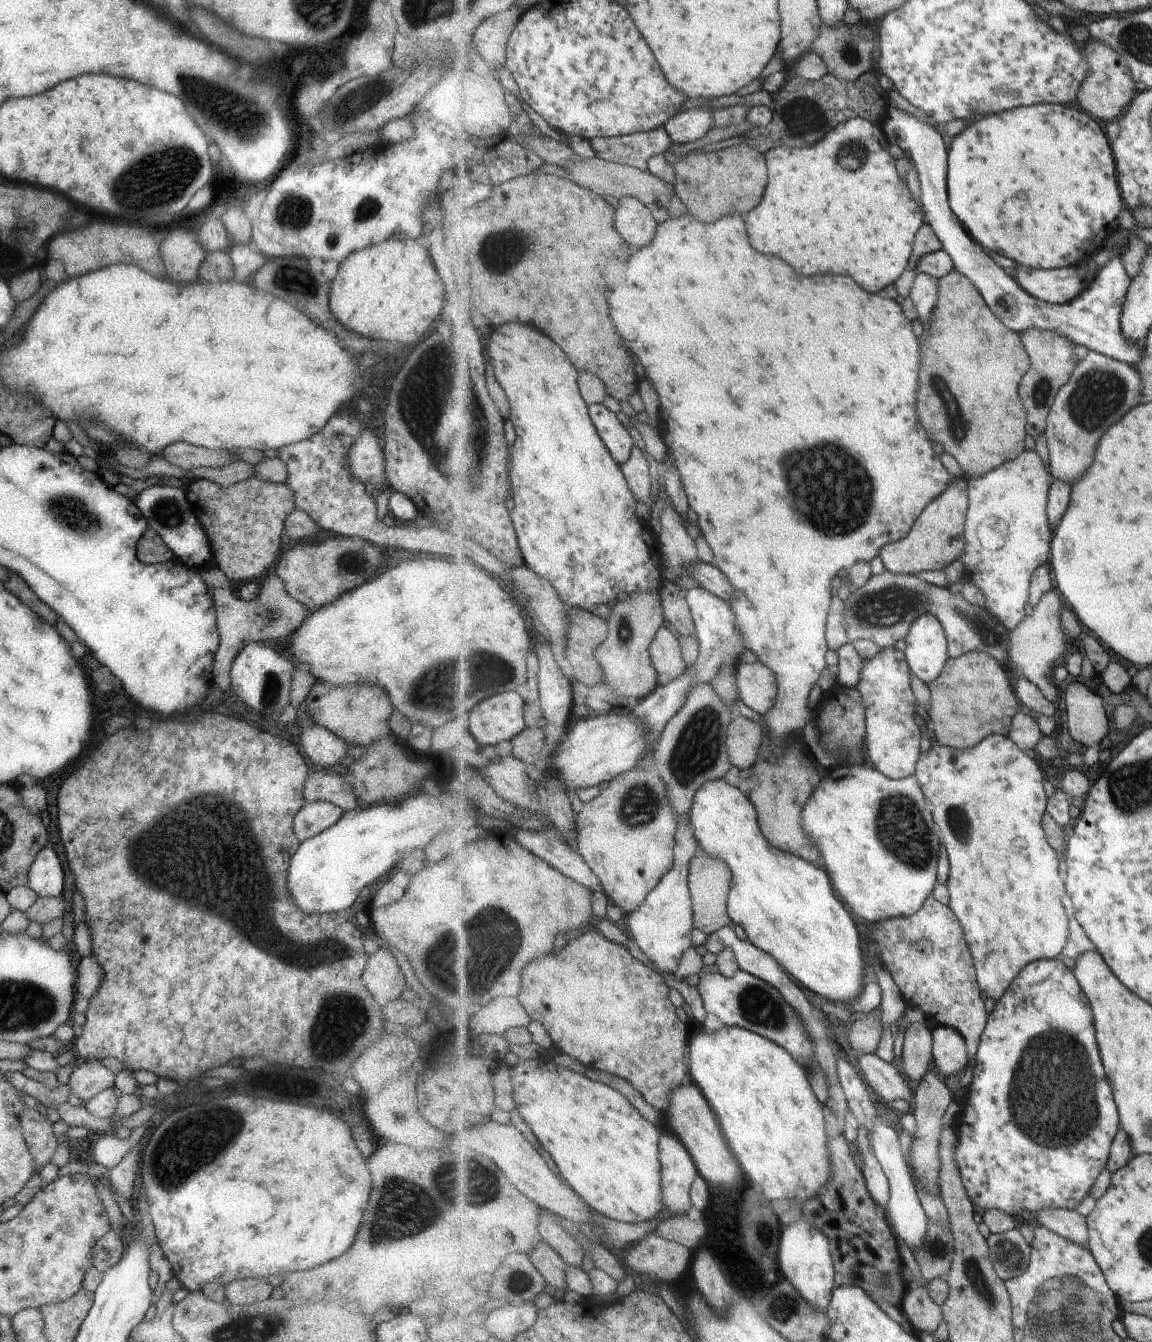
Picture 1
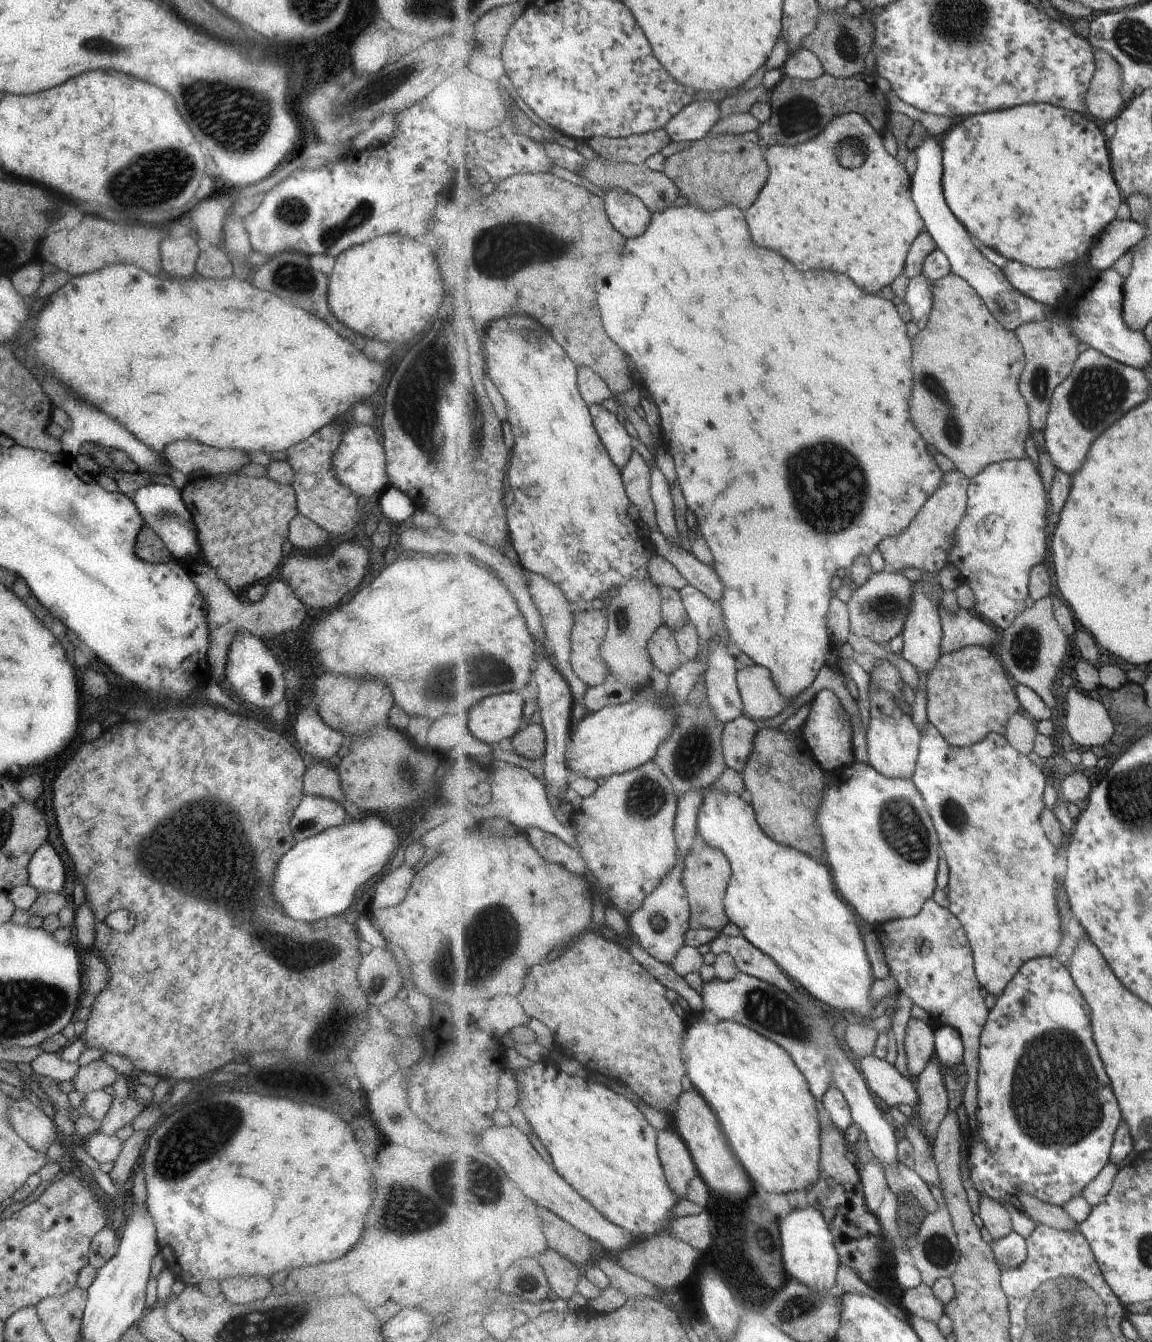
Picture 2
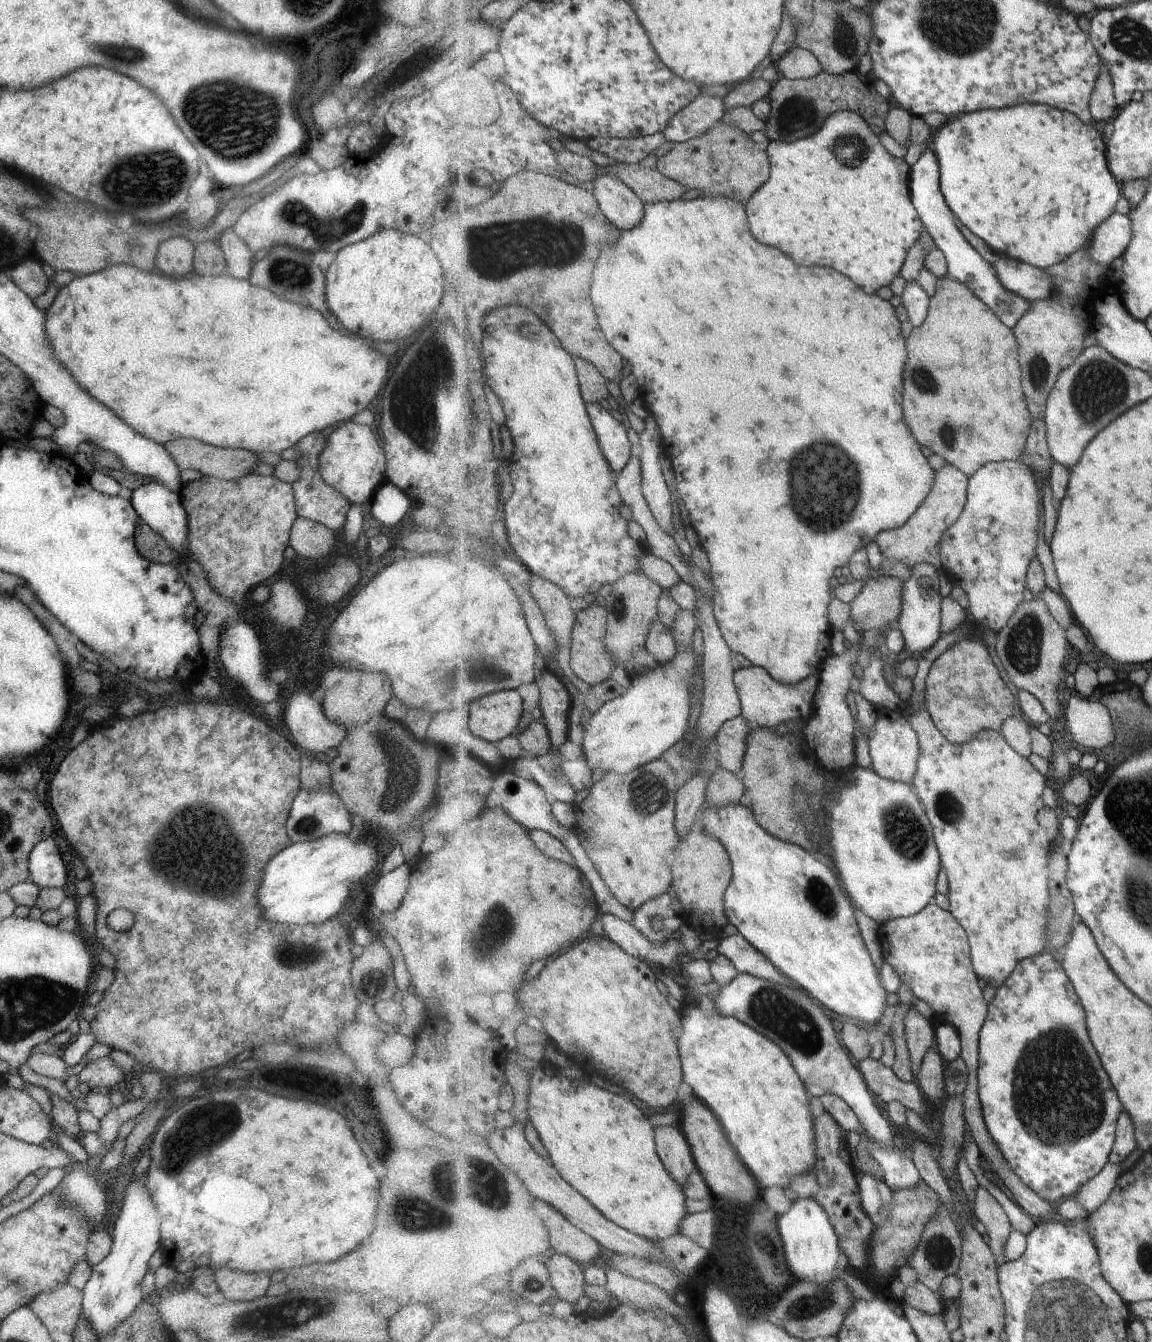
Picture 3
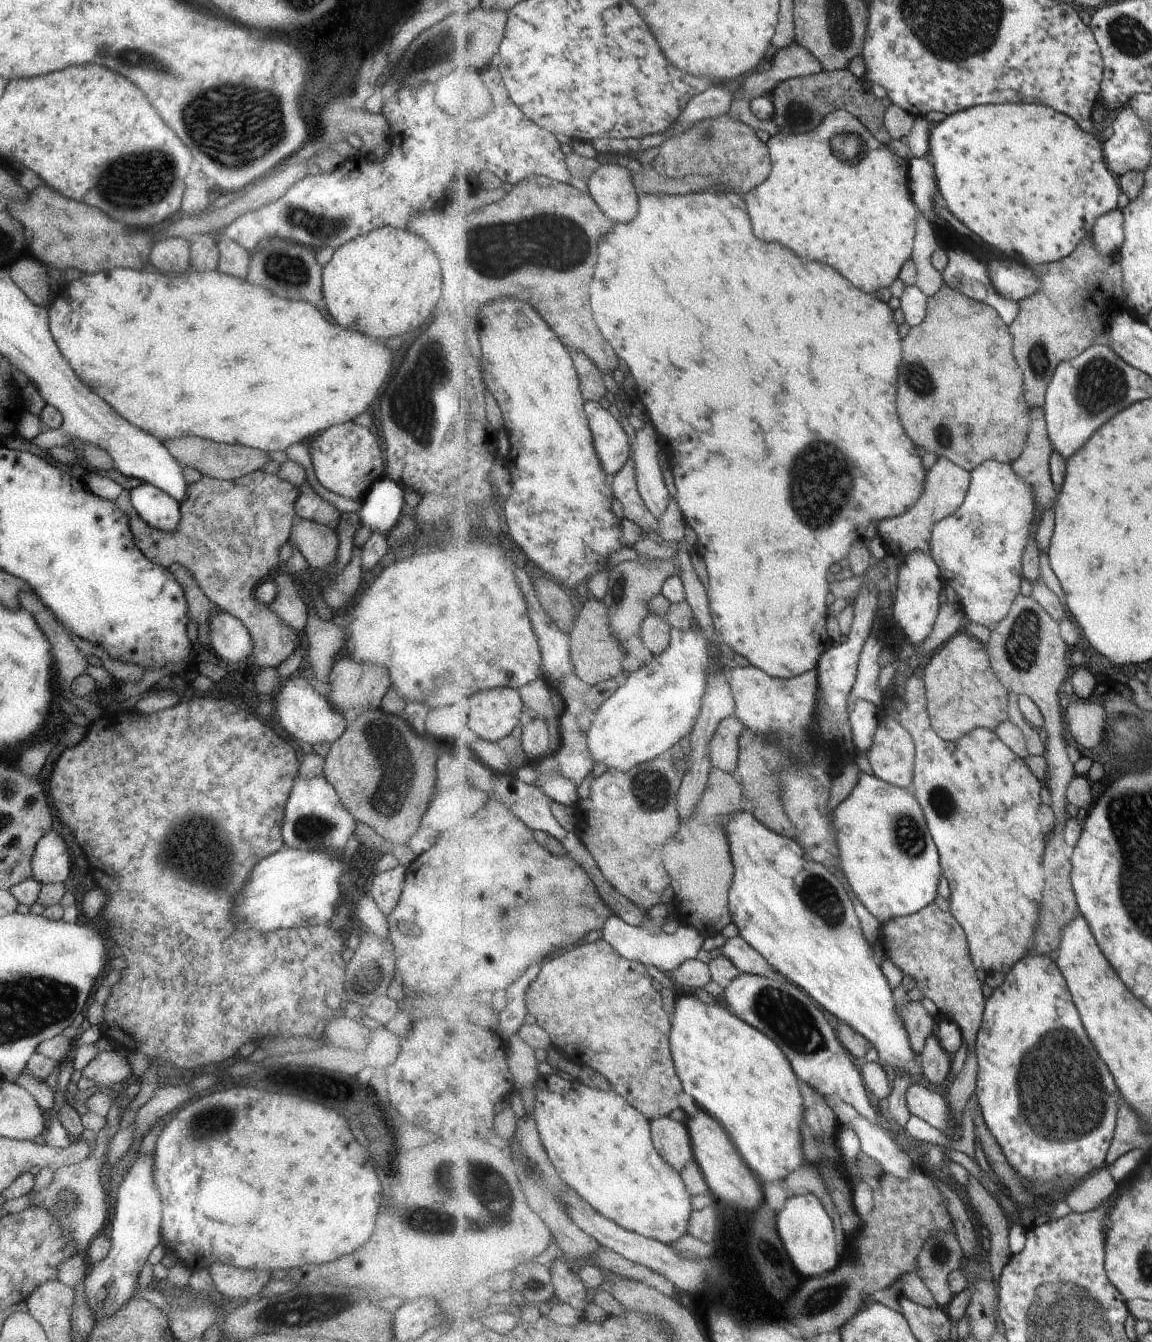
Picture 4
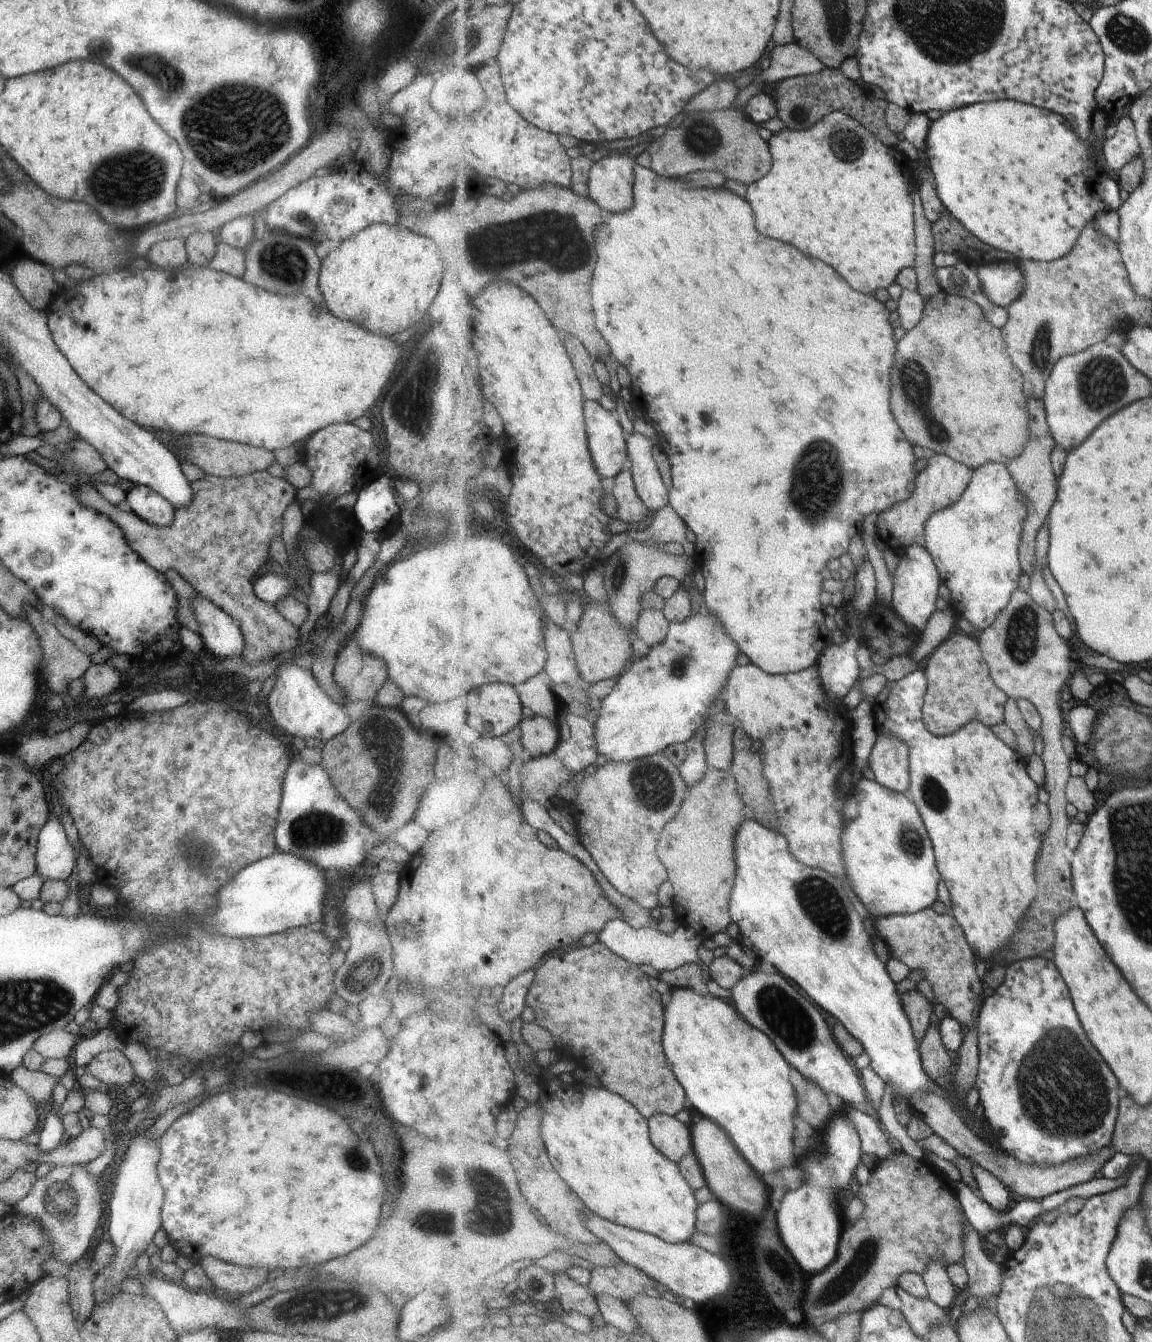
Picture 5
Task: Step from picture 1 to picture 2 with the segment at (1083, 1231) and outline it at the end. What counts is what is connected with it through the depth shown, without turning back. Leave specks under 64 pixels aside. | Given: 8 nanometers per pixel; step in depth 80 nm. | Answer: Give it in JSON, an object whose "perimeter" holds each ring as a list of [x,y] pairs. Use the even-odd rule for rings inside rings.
{"perimeter":[[[1022,1193],[1019,1196],[1021,1204],[1026,1213],[1039,1224],[1050,1226],[1051,1228],[1067,1231],[1068,1233],[1079,1233],[1080,1224],[1067,1214],[1067,1210],[1062,1207],[1043,1202],[1040,1198],[1029,1193]]]}

